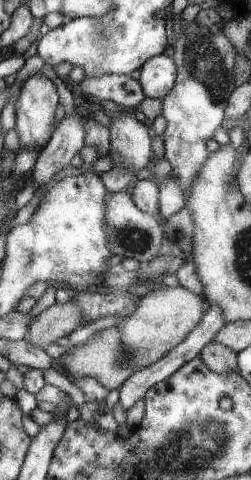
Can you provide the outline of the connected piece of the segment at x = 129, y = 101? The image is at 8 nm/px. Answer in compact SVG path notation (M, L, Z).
M106 73L97 77L83 77L78 85L79 92L100 101L113 101L128 111L136 111L145 99L144 89L137 80L126 75Z

